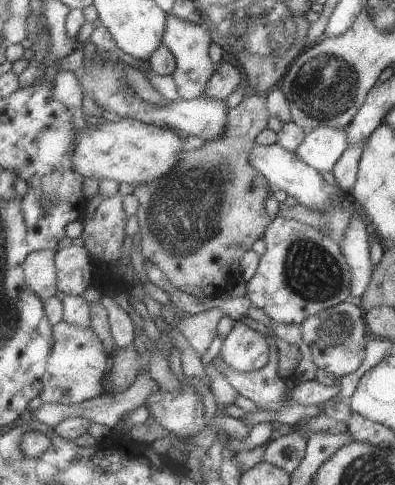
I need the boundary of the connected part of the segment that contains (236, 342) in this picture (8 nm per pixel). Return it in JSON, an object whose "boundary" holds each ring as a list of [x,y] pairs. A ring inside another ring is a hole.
{"boundary":[[[239,321],[224,341],[222,356],[237,371],[258,372],[270,364],[271,347],[262,333]]]}

